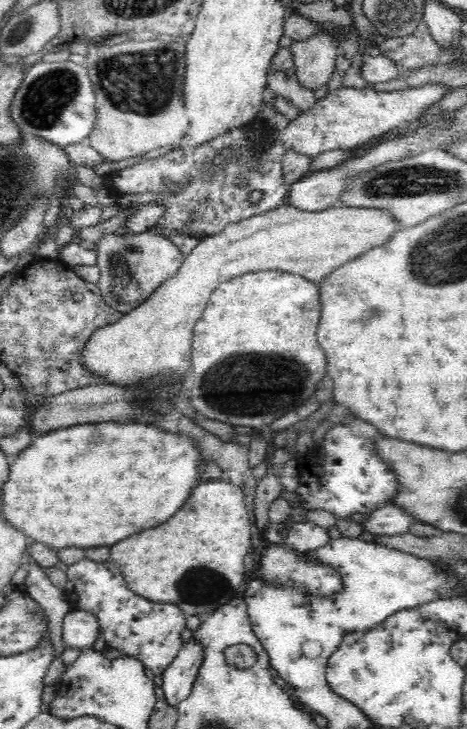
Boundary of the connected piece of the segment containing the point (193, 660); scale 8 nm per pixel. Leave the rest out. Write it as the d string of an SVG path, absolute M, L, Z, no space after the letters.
M191 639L183 644L162 678L165 702L177 708L190 697L194 681L203 661L203 646Z

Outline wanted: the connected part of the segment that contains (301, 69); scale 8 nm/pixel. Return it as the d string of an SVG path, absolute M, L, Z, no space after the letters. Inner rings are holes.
M318 32L302 42L294 40L290 47L294 78L312 91L326 86L332 80L339 48L339 41L327 32Z

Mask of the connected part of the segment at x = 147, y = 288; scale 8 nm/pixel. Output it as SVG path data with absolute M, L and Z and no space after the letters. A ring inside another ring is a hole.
M149 230L130 236L122 236L121 232L113 233L92 247L98 253L96 266L101 271L98 287L103 299L123 314L134 310L152 296L160 284L178 273L185 260L185 256L168 238L152 234Z

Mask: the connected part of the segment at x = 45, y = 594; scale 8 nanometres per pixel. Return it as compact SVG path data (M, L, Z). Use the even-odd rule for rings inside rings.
M25 549L25 565L28 568L28 580L25 585L30 598L33 598L43 610L48 622L48 637L54 646L54 659L60 657L68 647L62 640L62 620L73 608L62 589L46 580L45 571L36 559Z

